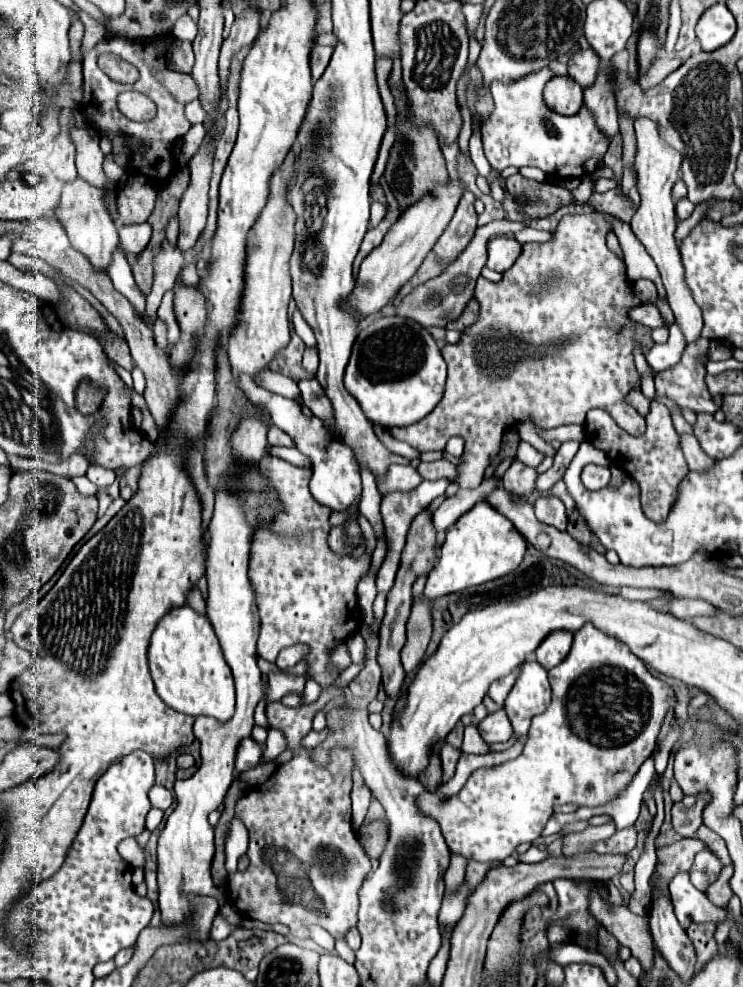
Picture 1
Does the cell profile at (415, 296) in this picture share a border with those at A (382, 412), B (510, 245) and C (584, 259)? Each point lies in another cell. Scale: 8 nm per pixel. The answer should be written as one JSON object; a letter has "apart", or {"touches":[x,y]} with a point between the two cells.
{"A":{"touches":[410,319]},"B":{"touches":[488,241]},"C":{"touches":[475,286]}}

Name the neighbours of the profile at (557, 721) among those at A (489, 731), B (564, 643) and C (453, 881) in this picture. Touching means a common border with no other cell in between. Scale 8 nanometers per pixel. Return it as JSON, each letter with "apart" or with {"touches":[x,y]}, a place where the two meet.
{"A":"apart","B":{"touches":[567,654]},"C":{"touches":[460,855]}}

